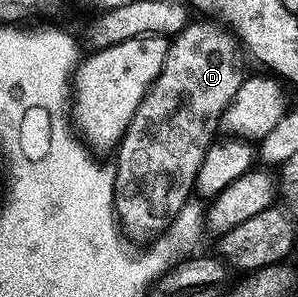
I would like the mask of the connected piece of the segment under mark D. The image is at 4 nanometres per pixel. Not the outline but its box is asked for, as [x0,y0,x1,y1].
[114,20,246,243]

